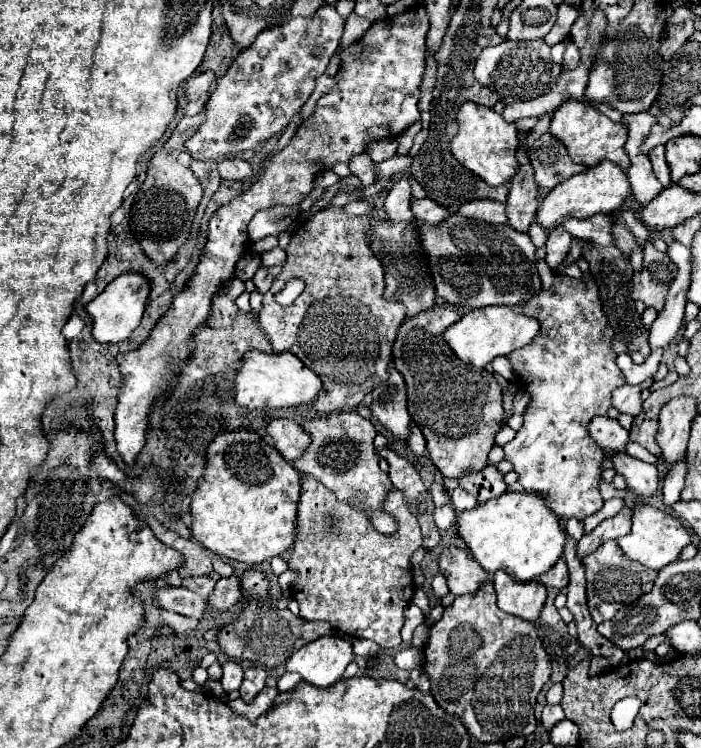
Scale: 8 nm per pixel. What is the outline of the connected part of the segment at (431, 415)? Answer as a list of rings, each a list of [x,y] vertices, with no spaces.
[[[438,305],[426,313],[406,319],[394,343],[394,365],[408,385],[408,411],[426,437],[430,461],[446,479],[458,481],[464,473],[482,471],[494,435],[502,429],[502,389],[492,373],[474,369],[454,357],[442,333],[456,323],[462,313],[454,305]]]

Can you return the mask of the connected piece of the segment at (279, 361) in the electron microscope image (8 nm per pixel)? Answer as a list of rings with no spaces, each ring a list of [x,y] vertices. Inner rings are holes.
[[[252,349],[242,357],[242,367],[234,379],[234,401],[248,409],[296,407],[296,405],[310,403],[320,389],[322,389],[322,381],[318,379],[318,375],[312,373],[296,355],[262,353]]]

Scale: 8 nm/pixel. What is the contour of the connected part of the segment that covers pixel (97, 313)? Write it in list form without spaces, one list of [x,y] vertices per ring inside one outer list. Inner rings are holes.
[[[126,271],[118,275],[96,299],[92,299],[86,305],[86,311],[94,321],[94,327],[92,327],[94,339],[100,343],[116,343],[116,341],[128,339],[130,333],[140,325],[148,293],[150,293],[150,281],[142,273]]]

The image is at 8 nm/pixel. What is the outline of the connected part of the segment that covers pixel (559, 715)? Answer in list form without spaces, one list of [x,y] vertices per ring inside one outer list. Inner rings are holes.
[[[546,705],[542,711],[542,725],[546,731],[550,731],[558,721],[564,719],[564,711],[560,705]]]

